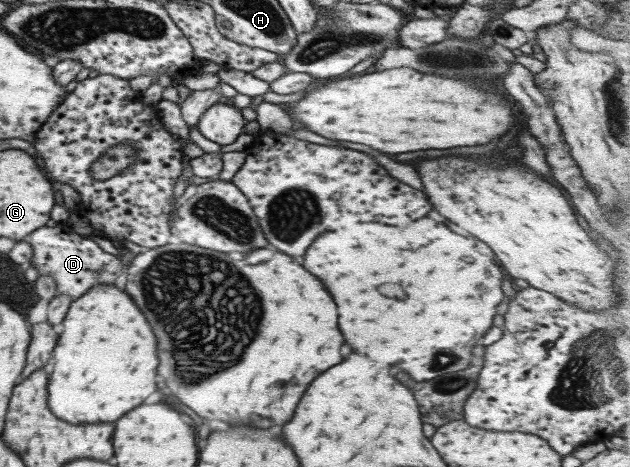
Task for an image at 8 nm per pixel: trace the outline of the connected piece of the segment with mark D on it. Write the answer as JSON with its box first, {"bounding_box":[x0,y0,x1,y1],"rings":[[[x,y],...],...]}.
{"bounding_box":[25,221,123,300],"rings":[[[63,221],[56,222],[53,227],[42,226],[33,232],[30,232],[25,238],[31,248],[33,254],[28,264],[34,264],[37,268],[38,276],[47,275],[55,281],[56,294],[67,295],[71,300],[78,299],[84,292],[87,292],[95,285],[113,285],[113,281],[121,274],[121,266],[123,265],[119,257],[109,254],[97,247],[97,244],[86,236],[81,236],[72,231]]]}

